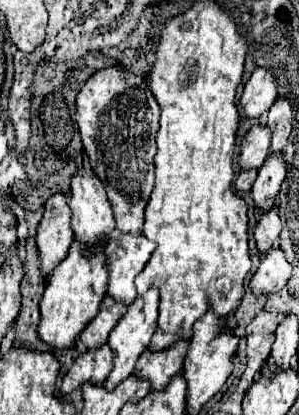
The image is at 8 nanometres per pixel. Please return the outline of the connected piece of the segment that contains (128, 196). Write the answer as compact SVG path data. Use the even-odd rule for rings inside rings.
M110 65L96 71L76 97L76 123L84 151L108 193L116 229L122 233L142 231L144 209L154 189L154 137L158 131L160 105L148 83L148 77L134 77L134 73Z

